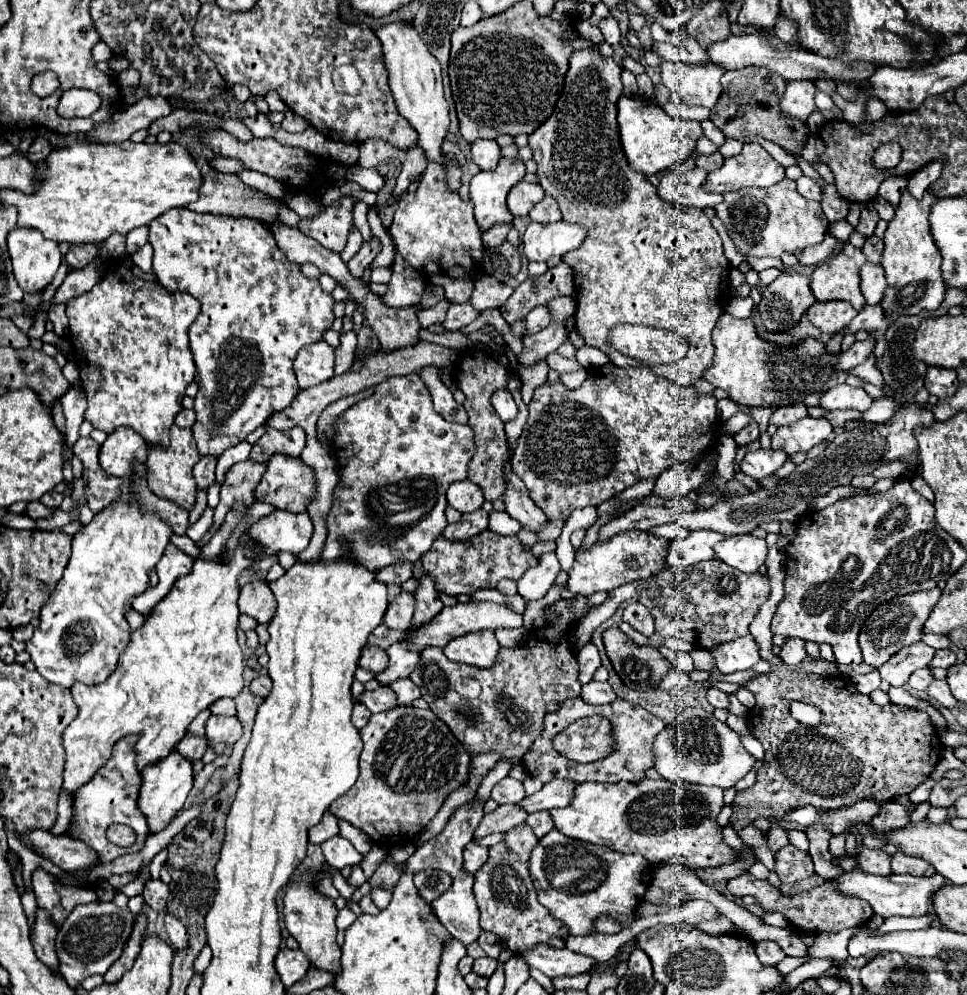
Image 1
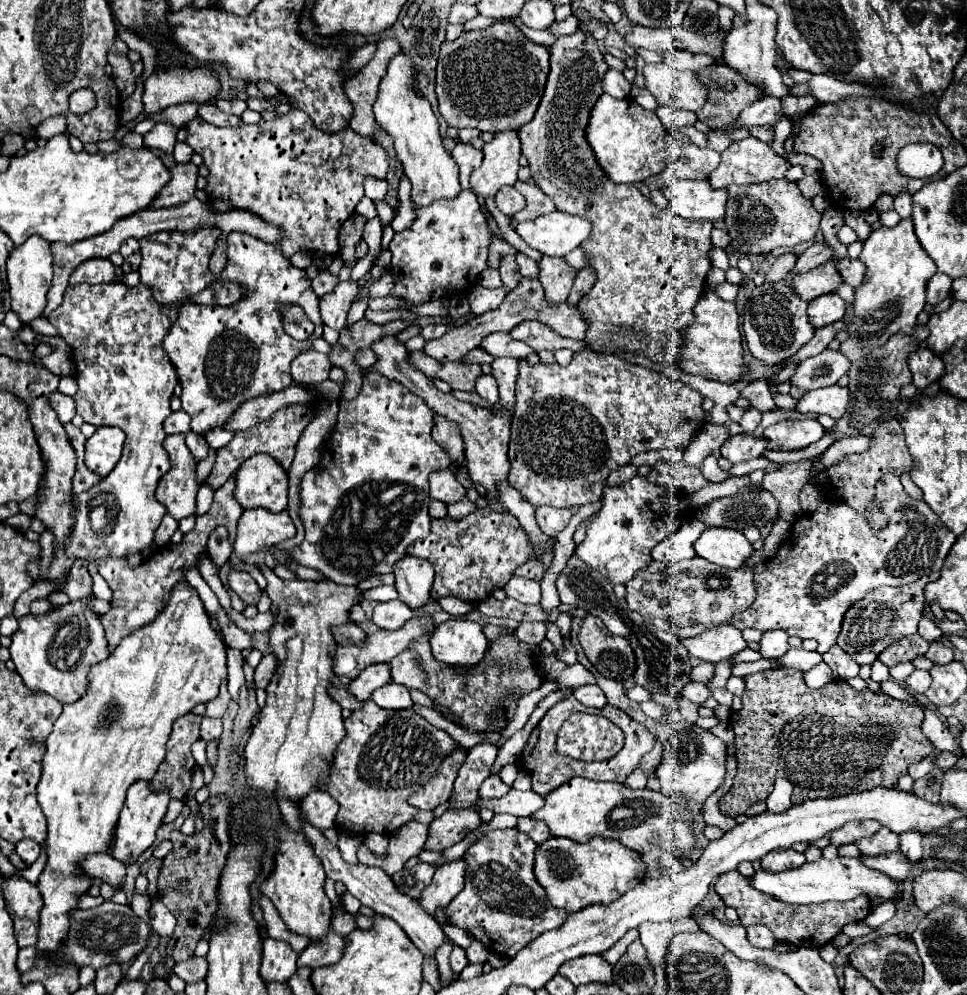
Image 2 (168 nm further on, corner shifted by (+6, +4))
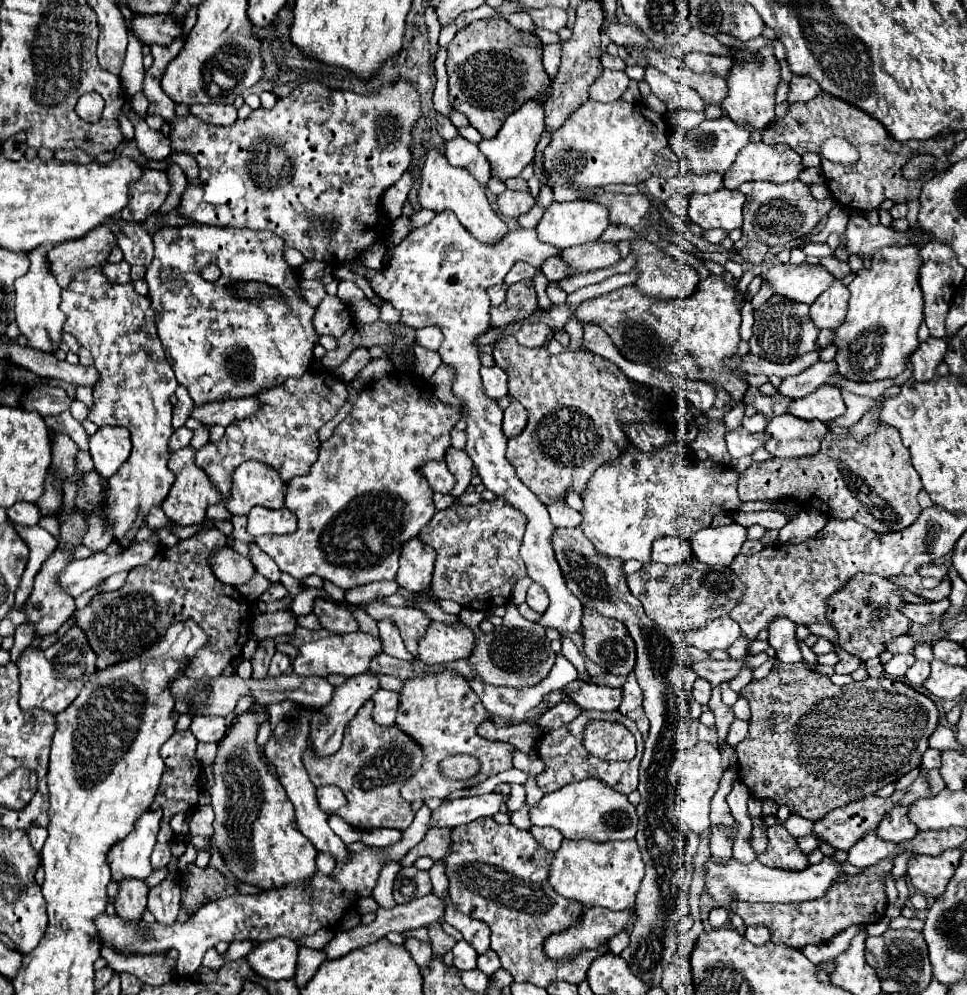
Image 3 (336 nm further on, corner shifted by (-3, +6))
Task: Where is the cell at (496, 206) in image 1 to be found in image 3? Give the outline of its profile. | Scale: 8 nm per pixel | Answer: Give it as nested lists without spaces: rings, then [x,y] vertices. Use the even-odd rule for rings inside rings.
[[[547,87],[541,97],[527,99],[515,113],[511,113],[505,119],[501,131],[493,139],[485,139],[485,141],[479,143],[481,153],[487,157],[487,161],[491,165],[491,175],[493,177],[497,177],[501,181],[505,181],[509,177],[517,177],[523,171],[523,167],[527,167],[533,161],[535,147],[539,143],[541,133],[545,131],[545,111],[543,111],[543,107],[545,107],[545,101],[549,99],[549,95],[551,95],[551,87]]]

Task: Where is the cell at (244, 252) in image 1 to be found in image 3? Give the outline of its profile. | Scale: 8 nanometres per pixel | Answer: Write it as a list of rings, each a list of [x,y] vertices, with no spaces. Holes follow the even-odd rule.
[[[185,225],[163,227],[153,233],[155,257],[147,267],[145,281],[149,285],[151,307],[157,317],[157,333],[175,371],[177,383],[183,385],[193,403],[223,401],[231,397],[251,397],[259,389],[281,385],[287,377],[301,377],[313,361],[313,347],[319,337],[313,333],[311,317],[313,307],[307,305],[297,293],[299,277],[283,259],[283,241],[275,233],[253,229],[221,229],[213,225]],[[215,263],[221,269],[221,277],[215,283],[201,279],[199,271]],[[259,281],[279,291],[281,297],[245,299],[231,293],[233,283]]]

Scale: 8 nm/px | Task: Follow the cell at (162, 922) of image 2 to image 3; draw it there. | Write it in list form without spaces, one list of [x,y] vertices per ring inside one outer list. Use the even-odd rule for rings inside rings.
[[[171,873],[167,875],[159,885],[149,889],[149,901],[147,909],[155,915],[159,923],[173,923],[177,919],[179,907],[181,907],[181,887],[179,887],[179,875]]]

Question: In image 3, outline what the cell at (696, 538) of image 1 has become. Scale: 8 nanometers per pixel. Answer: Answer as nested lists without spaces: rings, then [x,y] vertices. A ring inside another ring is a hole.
[[[663,537],[663,539],[653,541],[651,545],[651,563],[677,565],[689,557],[691,557],[689,545],[677,537]]]

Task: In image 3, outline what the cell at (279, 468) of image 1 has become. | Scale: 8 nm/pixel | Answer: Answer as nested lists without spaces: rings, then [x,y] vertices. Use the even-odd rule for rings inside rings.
[[[247,461],[233,471],[231,497],[225,501],[225,507],[231,515],[247,515],[255,505],[279,509],[285,503],[283,489],[285,483],[275,469],[259,461]]]

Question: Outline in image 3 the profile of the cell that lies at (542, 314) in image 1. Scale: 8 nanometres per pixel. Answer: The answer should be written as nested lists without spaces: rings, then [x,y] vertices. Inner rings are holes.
[[[535,321],[535,323],[523,325],[515,333],[515,339],[523,347],[541,347],[545,343],[547,335],[549,335],[549,327],[545,323],[541,323],[541,321]]]

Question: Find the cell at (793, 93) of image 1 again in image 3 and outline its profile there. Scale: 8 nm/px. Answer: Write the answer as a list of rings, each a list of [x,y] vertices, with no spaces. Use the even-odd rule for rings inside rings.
[[[725,115],[719,119],[705,119],[699,127],[691,131],[675,129],[675,133],[669,137],[669,145],[673,153],[687,165],[689,173],[695,175],[709,175],[709,173],[719,173],[725,175],[729,167],[733,165],[737,153],[749,143],[749,131],[741,129],[733,121],[729,121]]]

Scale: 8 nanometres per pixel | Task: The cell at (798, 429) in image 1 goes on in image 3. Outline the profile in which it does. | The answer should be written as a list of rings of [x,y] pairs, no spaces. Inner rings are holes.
[[[785,413],[773,417],[767,423],[765,433],[771,433],[765,449],[773,457],[807,457],[819,451],[819,445],[827,433],[827,425],[819,419],[801,421]]]

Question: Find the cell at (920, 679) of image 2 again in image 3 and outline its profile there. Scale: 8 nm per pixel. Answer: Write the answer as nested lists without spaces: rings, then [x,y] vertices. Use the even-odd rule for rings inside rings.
[[[915,661],[915,663],[911,665],[911,669],[905,673],[905,679],[907,679],[911,685],[921,685],[927,675],[929,675],[929,663],[927,663],[927,661]]]

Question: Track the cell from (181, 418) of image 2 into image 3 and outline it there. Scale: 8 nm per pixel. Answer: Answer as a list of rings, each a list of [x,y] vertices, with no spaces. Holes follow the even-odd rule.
[[[179,427],[179,429],[171,435],[171,439],[169,439],[169,451],[173,453],[173,451],[177,451],[177,449],[187,447],[189,441],[191,441],[191,435],[193,435],[191,429],[187,429],[187,427]]]

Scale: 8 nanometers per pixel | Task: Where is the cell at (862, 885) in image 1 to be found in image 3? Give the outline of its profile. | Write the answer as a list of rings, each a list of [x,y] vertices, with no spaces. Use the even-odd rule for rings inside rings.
[[[709,857],[705,861],[705,887],[711,899],[715,901],[715,905],[725,909],[729,909],[733,899],[747,903],[803,903],[825,895],[829,885],[835,881],[839,873],[841,873],[841,865],[833,863],[831,857],[825,857],[821,863],[809,865],[803,871],[773,869],[773,867],[765,867],[759,861],[745,865],[733,857],[727,861],[715,861]]]

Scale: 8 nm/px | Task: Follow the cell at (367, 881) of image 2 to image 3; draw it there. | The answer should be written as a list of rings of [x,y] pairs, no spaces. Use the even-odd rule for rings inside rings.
[[[283,701],[283,703],[275,703],[275,705],[269,705],[269,713],[271,713],[271,737],[269,741],[265,743],[265,757],[275,765],[277,769],[277,779],[281,781],[283,789],[287,791],[287,797],[289,801],[293,803],[295,807],[295,819],[297,819],[297,827],[301,829],[301,833],[319,849],[319,851],[325,851],[329,855],[333,855],[337,861],[341,861],[341,857],[347,857],[349,851],[345,849],[345,843],[329,829],[327,825],[327,815],[325,811],[321,811],[317,799],[315,799],[315,785],[309,781],[309,775],[303,767],[303,753],[307,749],[307,737],[309,737],[309,721],[311,721],[311,715],[301,709],[299,705],[293,705],[293,701]],[[283,721],[289,721],[291,727],[285,735],[281,737],[275,737],[275,727]]]

